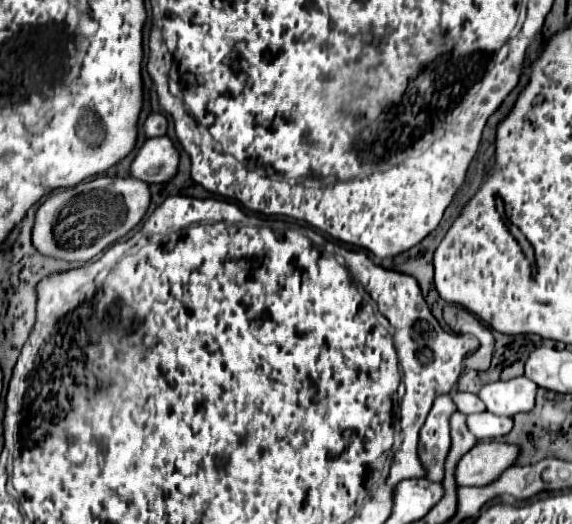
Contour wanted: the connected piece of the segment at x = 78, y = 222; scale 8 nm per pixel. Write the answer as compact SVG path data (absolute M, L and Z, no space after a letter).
M99 176L89 182L81 182L75 188L69 188L65 192L49 196L35 218L33 226L33 246L51 258L63 258L67 262L89 262L97 254L101 254L107 246L123 238L127 232L131 232L141 218L145 216L147 208L151 204L151 192L149 186L137 178L109 178L109 176Z

